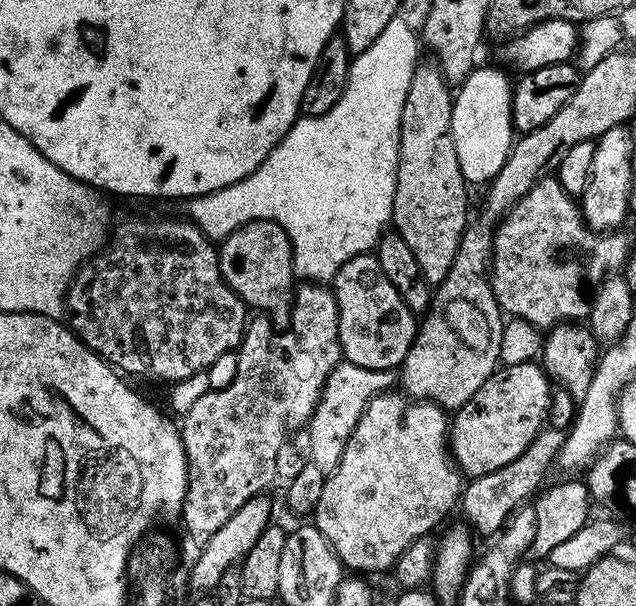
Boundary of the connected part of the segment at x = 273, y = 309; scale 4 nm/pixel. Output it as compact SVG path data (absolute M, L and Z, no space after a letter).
M252 220L227 238L217 247L218 263L224 280L242 297L251 311L269 317L275 327L290 325L290 307L296 289L294 249L288 240L288 232L272 220Z

